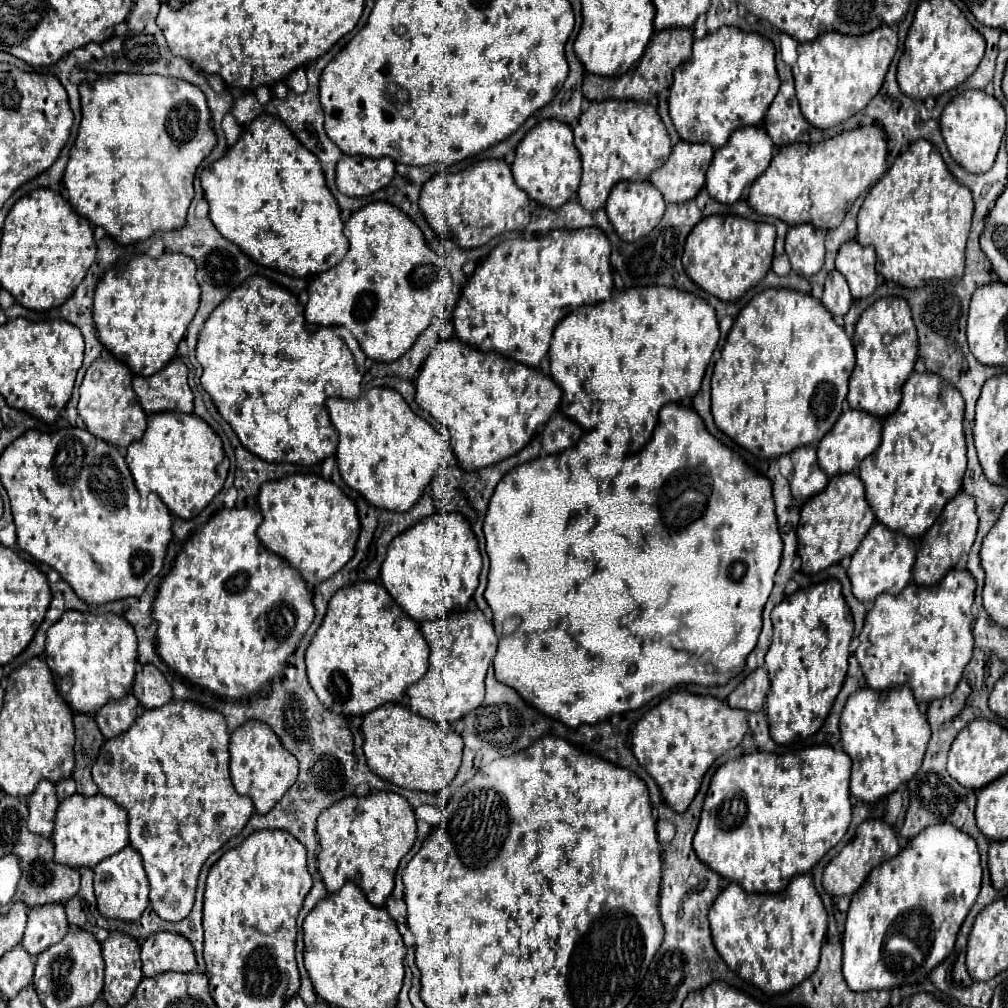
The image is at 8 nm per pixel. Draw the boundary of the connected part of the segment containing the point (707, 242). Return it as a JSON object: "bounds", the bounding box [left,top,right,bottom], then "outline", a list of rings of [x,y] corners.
{"bounds":[682,214,776,302],"outline":[[[712,214],[702,218],[688,234],[682,264],[686,274],[700,288],[724,302],[732,302],[766,276],[774,256],[774,240],[776,230],[772,224],[754,222],[732,214]]]}

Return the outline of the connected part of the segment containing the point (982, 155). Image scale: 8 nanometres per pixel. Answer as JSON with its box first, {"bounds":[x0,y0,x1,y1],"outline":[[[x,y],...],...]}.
{"bounds":[940,90,1006,172],"outline":[[[964,90],[944,108],[940,116],[940,128],[948,152],[956,162],[964,166],[964,170],[984,172],[992,168],[992,162],[1004,138],[1006,112],[992,94],[986,94],[984,90]]]}

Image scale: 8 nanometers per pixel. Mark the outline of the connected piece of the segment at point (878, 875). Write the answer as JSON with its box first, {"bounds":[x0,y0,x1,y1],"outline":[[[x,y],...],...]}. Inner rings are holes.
{"bounds":[842,824,980,992],"outline":[[[948,824],[928,826],[928,830],[922,830],[898,856],[876,866],[850,902],[842,934],[842,970],[846,984],[856,992],[866,992],[924,982],[932,968],[936,968],[952,952],[956,934],[980,892],[980,880],[980,856],[972,836]]]}

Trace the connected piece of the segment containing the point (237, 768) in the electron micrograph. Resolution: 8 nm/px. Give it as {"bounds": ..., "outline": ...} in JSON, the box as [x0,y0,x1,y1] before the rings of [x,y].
{"bounds":[230,720,298,814],"outline":[[[248,720],[230,736],[230,778],[240,794],[252,796],[258,814],[266,814],[296,782],[298,760],[280,744],[274,730],[262,720]]]}

